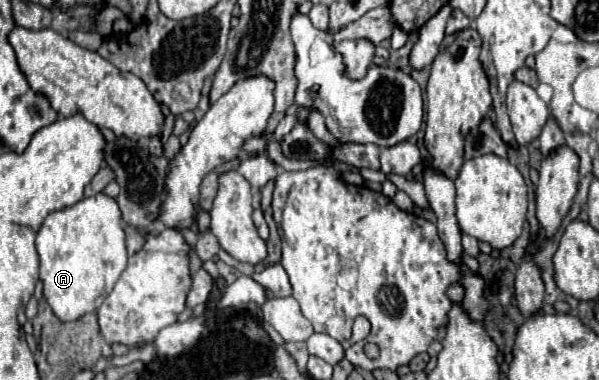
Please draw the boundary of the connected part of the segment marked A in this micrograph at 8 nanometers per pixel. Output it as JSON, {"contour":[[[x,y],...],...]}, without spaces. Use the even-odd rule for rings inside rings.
{"contour":[[[103,193],[47,215],[35,245],[41,259],[43,295],[61,321],[77,321],[85,313],[93,313],[127,267],[121,211],[117,201]]]}

